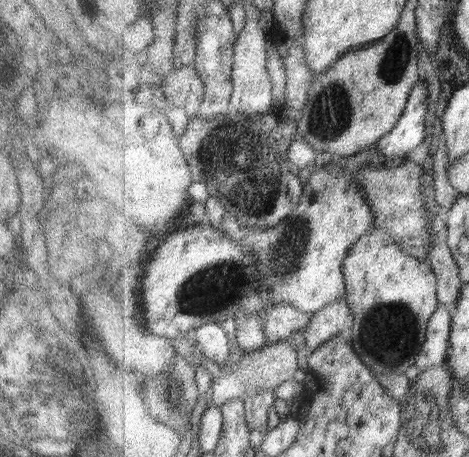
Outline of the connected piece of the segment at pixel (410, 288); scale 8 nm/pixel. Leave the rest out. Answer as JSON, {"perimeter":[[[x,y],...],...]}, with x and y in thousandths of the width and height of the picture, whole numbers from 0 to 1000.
{"perimeter":[[[823,499],[772,516],[733,569],[738,654],[755,707],[742,733],[763,781],[797,818],[868,814],[904,757],[913,705],[940,667],[930,635],[932,602],[908,567],[864,556]]]}

